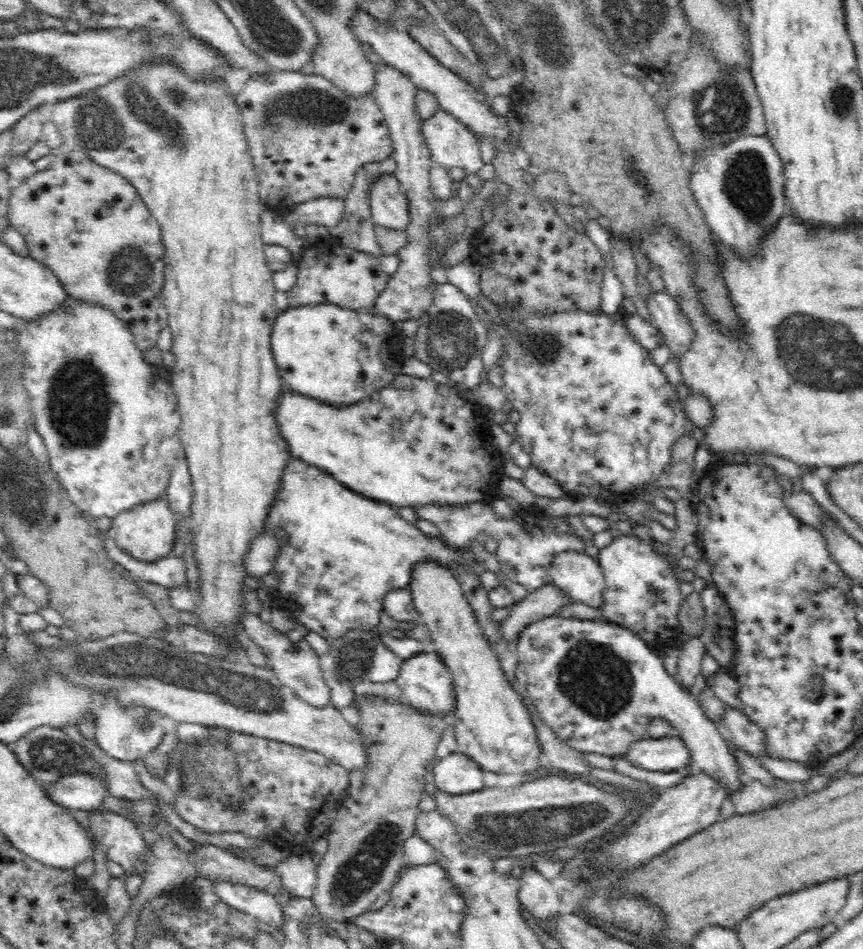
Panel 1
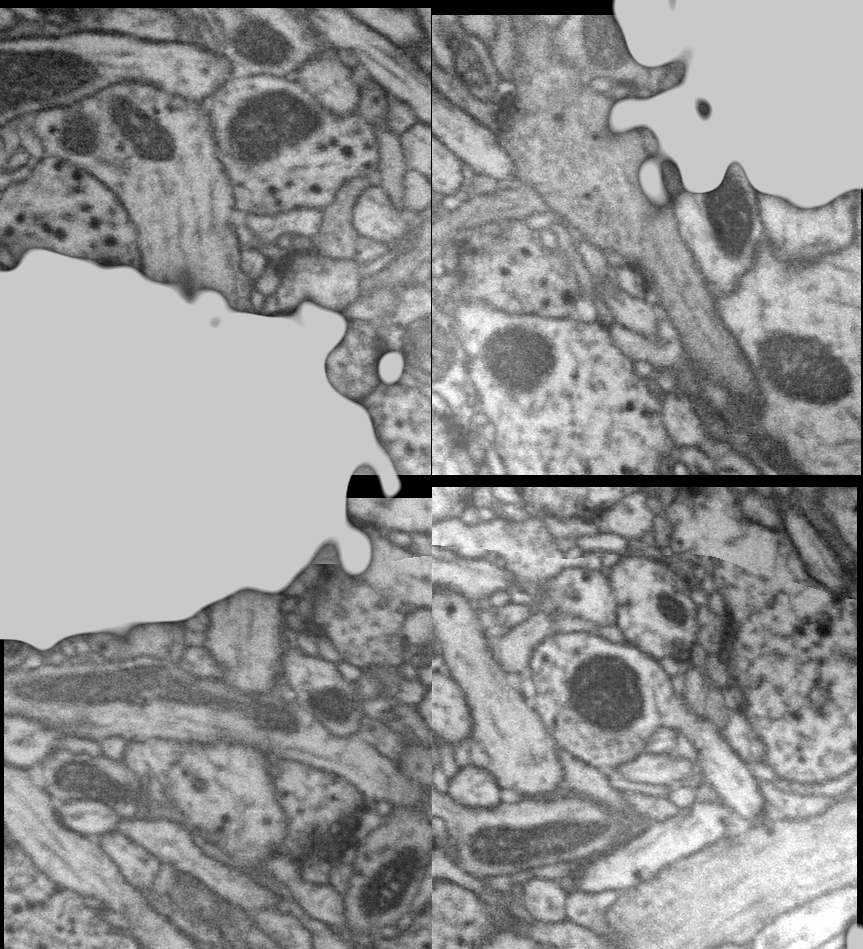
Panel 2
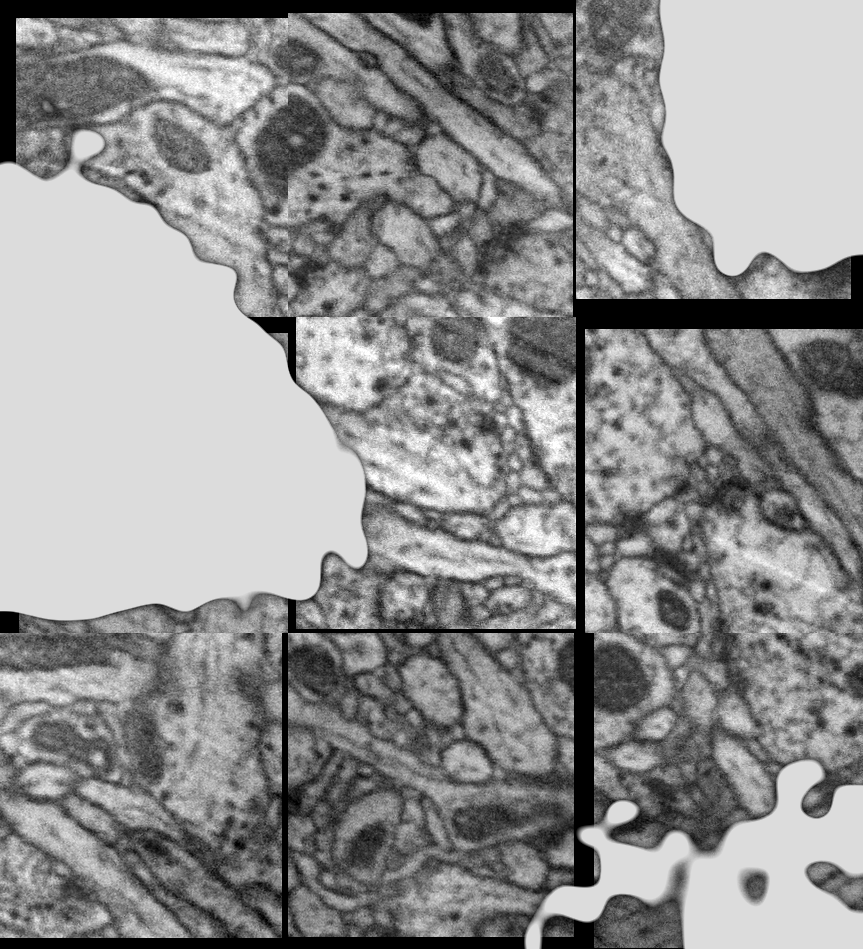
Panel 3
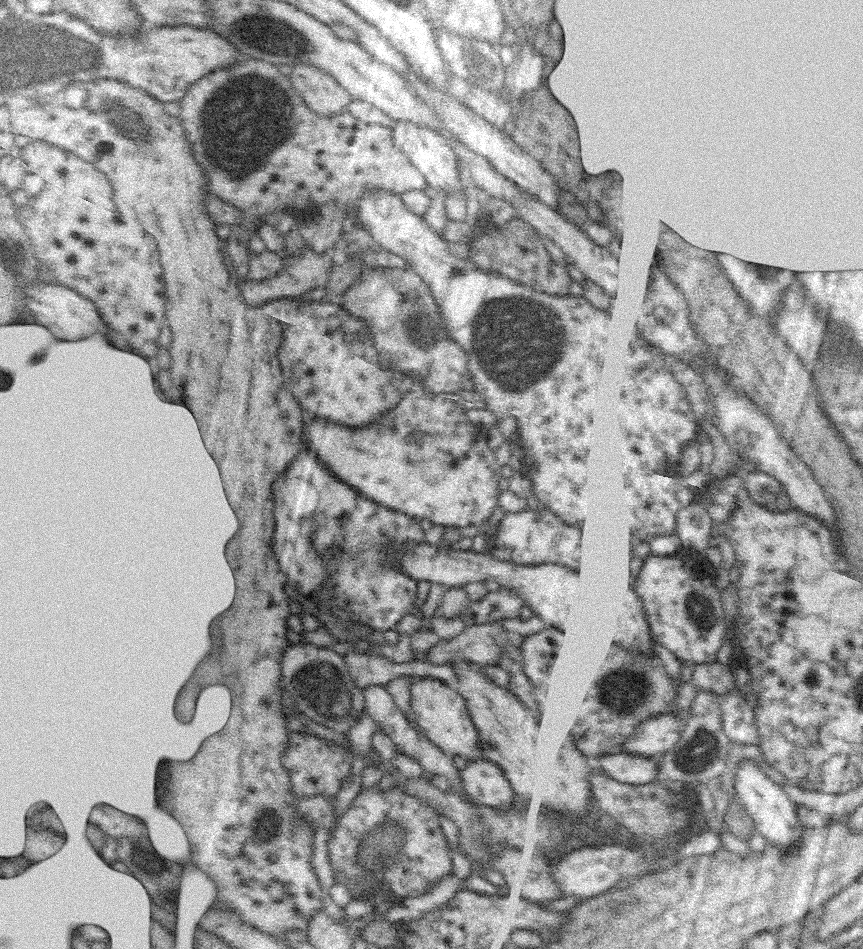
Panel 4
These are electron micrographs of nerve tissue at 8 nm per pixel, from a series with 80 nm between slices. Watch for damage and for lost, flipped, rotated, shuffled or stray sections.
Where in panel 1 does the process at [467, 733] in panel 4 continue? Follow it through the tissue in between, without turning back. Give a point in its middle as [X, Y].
[424, 679]

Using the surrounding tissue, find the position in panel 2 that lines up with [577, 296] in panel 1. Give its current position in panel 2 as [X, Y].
[555, 308]

